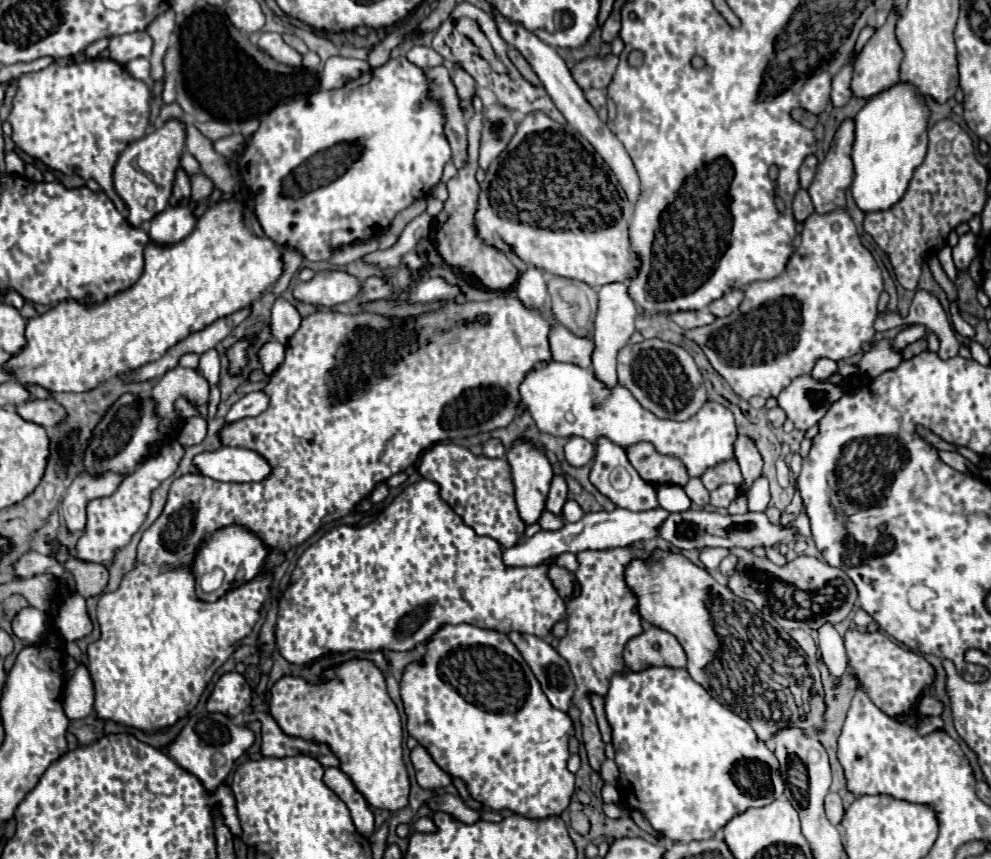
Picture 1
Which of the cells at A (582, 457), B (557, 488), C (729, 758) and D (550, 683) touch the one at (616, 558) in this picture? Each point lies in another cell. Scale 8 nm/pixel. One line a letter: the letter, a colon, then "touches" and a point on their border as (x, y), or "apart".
A: apart
B: apart
C: touches (611, 678)
D: touches (571, 673)

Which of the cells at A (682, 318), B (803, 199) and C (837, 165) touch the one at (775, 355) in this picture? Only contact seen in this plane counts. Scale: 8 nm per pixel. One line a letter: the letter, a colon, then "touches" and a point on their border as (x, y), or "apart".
A: touches (701, 325)
B: touches (807, 217)
C: touches (829, 211)

